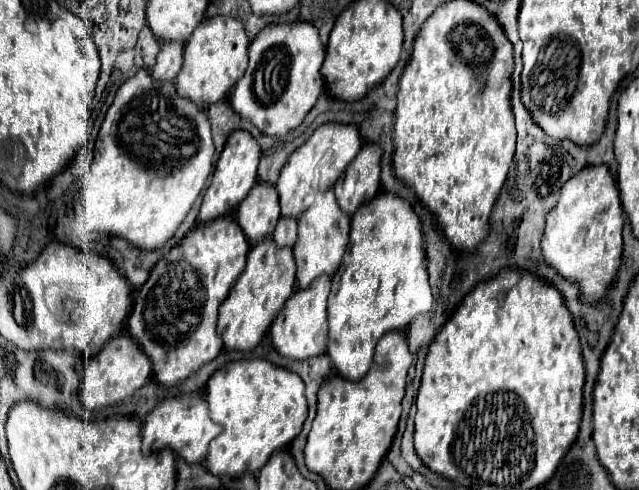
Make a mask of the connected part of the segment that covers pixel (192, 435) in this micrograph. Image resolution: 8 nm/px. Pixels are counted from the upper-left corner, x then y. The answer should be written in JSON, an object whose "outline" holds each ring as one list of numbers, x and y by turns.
{"outline":[[204,393,180,395,162,399,146,417,142,429,142,451,154,453,162,447,170,447,174,453,184,457,188,463,200,463,206,457,208,443,220,433,220,425,212,421]]}

